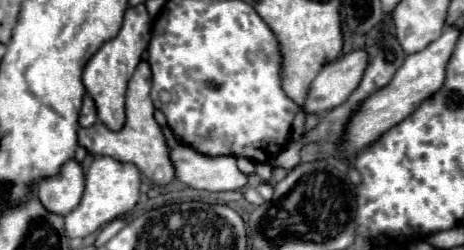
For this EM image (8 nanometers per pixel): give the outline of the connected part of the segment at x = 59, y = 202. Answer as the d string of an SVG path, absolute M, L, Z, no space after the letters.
M69 160L57 176L43 178L37 184L37 196L49 212L57 212L59 216L67 216L77 208L83 196L83 168L79 162Z

